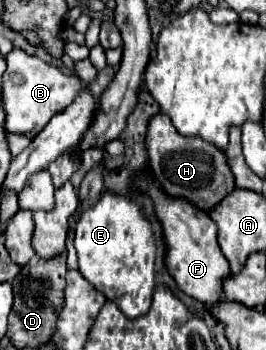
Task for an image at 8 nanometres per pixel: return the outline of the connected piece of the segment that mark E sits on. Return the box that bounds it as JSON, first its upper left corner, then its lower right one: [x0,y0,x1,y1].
[74,191,156,319]

